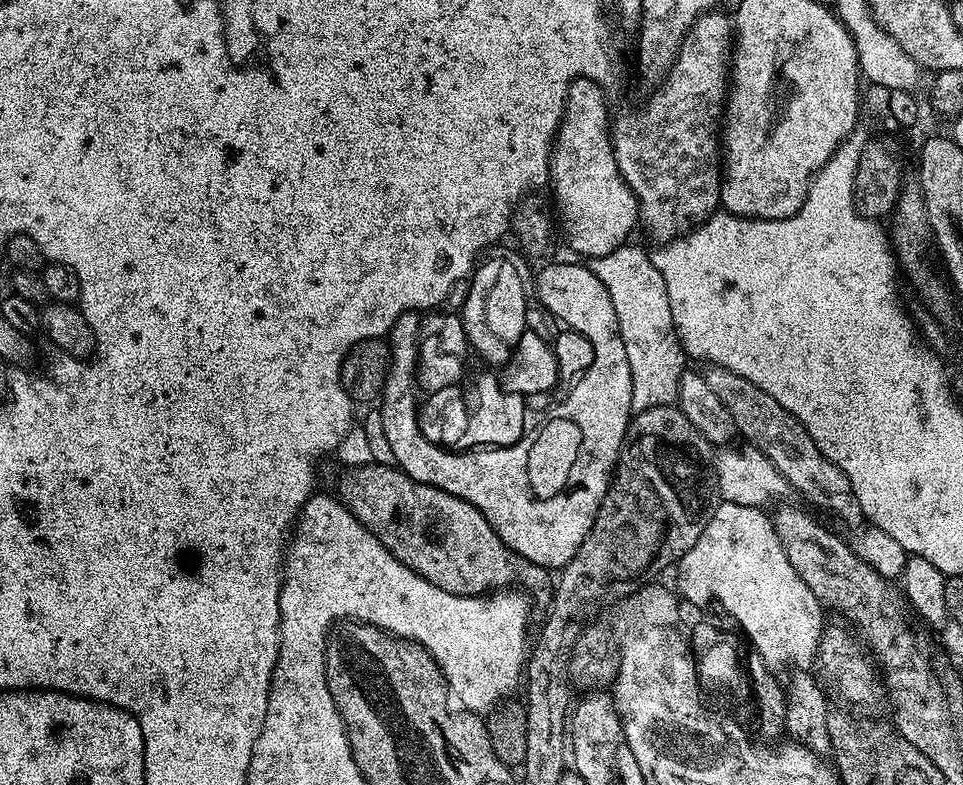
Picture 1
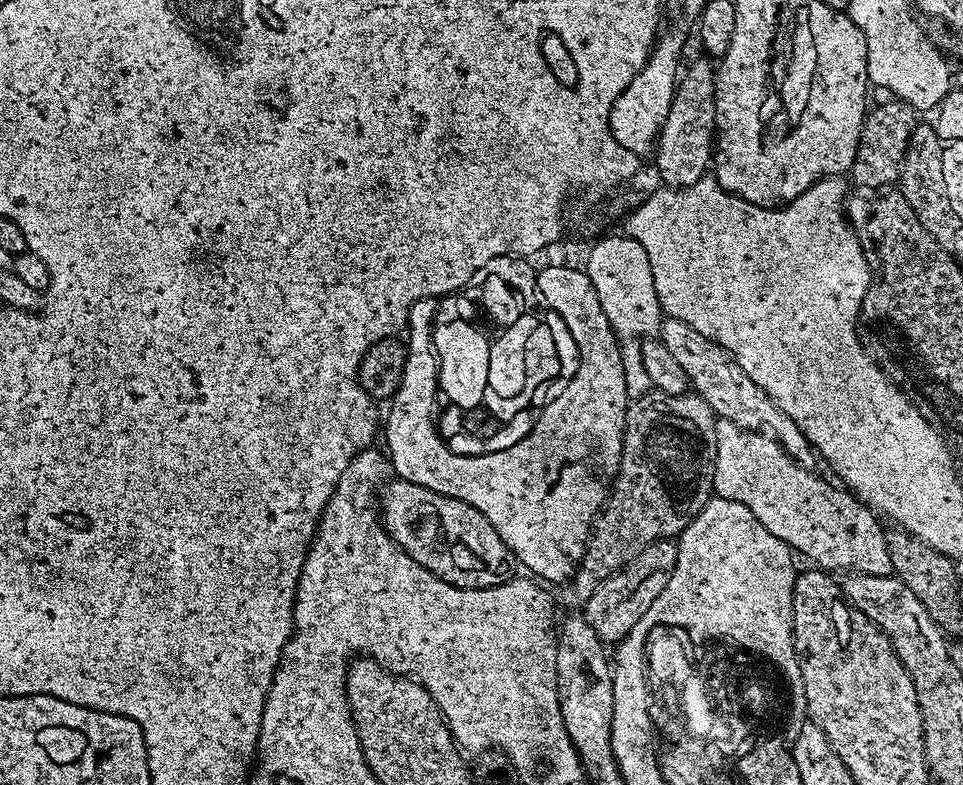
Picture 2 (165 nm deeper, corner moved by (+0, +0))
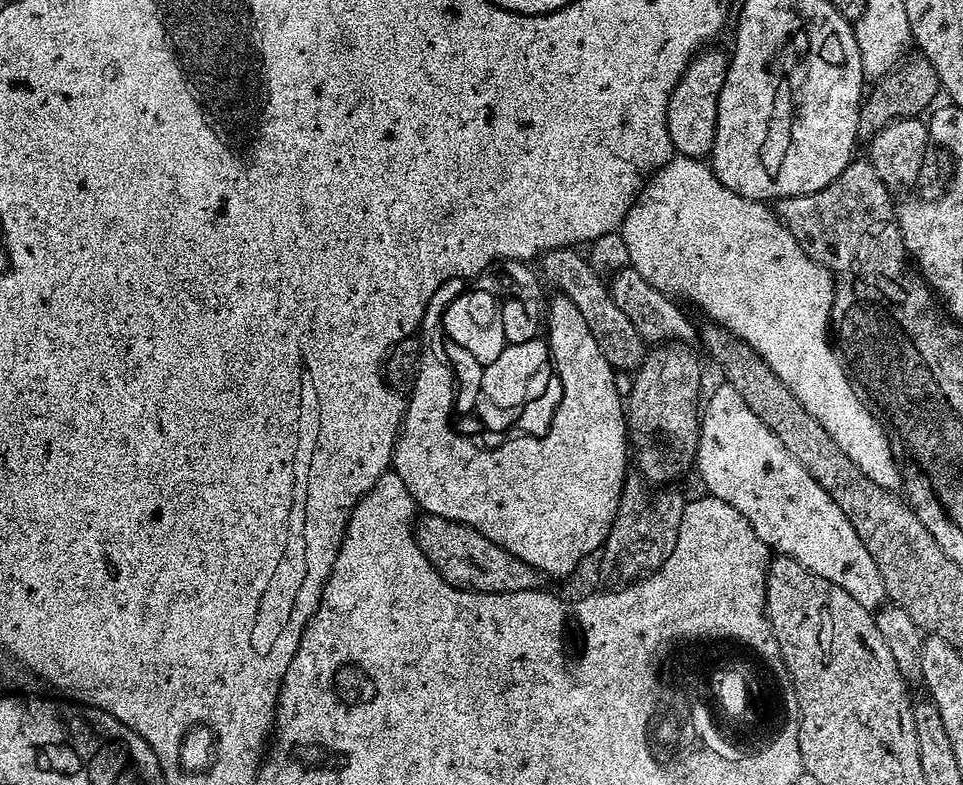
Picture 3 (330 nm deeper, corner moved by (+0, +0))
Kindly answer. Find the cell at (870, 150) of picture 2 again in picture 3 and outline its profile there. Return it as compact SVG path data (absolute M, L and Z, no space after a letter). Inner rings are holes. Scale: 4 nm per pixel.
M916 58L913 64L907 64L897 67L887 76L880 77L867 89L860 105L858 130L856 131L857 137L861 141L870 141L872 137L878 135L884 127L895 120L923 117L933 107L932 99L938 94L941 95L940 79L930 61Z

